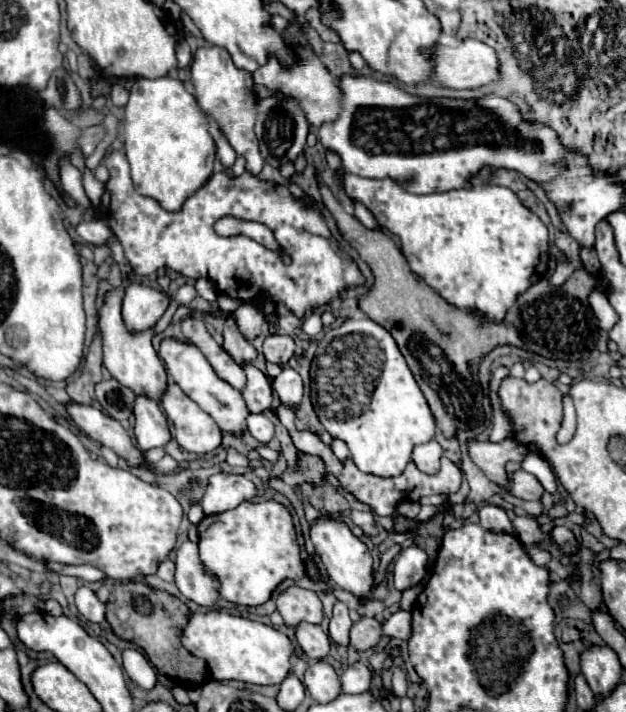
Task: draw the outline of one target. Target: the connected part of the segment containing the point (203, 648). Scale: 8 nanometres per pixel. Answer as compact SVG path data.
M221 611L191 615L181 641L189 653L207 661L211 677L217 681L235 679L253 685L279 685L291 673L291 657L295 655L295 647L285 633Z

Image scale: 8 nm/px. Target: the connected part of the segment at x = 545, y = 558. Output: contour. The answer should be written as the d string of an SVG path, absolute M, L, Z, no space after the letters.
M523 545L525 551L531 559L533 559L534 563L539 563L539 565L547 565L551 560L551 554L545 549L539 549L539 547L527 547L527 545Z

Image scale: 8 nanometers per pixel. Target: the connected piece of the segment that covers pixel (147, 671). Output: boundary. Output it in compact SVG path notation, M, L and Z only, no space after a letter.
M123 649L121 653L123 653L123 669L129 675L129 679L143 689L151 689L157 677L151 663L143 657L143 653L139 653L137 649Z

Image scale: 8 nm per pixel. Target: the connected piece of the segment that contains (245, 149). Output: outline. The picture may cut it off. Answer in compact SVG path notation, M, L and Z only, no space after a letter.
M207 45L195 51L193 63L191 63L191 83L197 93L199 107L213 117L221 131L227 135L229 143L237 151L237 155L243 155L247 159L247 171L253 175L259 175L263 167L263 157L259 151L257 137L253 133L253 121L257 117L257 97L253 93L253 79L251 73L235 67L229 51L225 47Z

